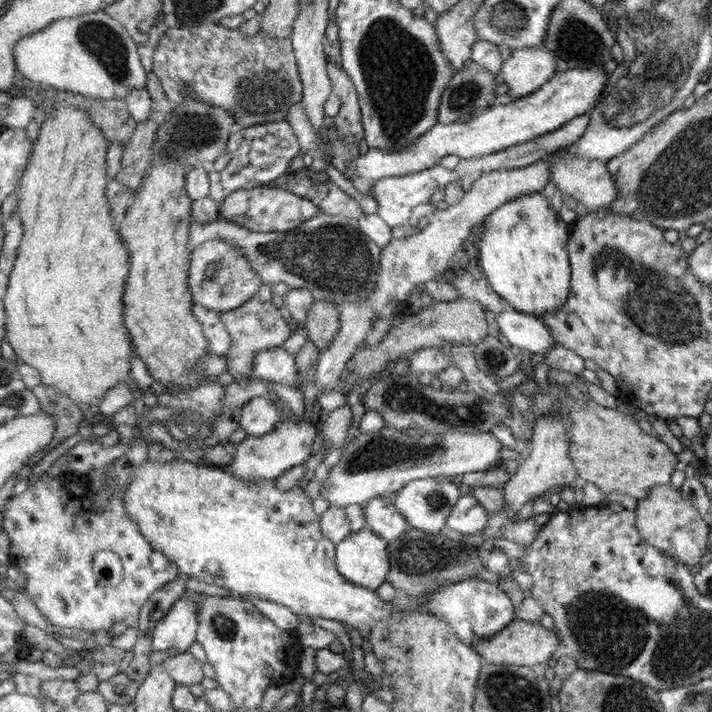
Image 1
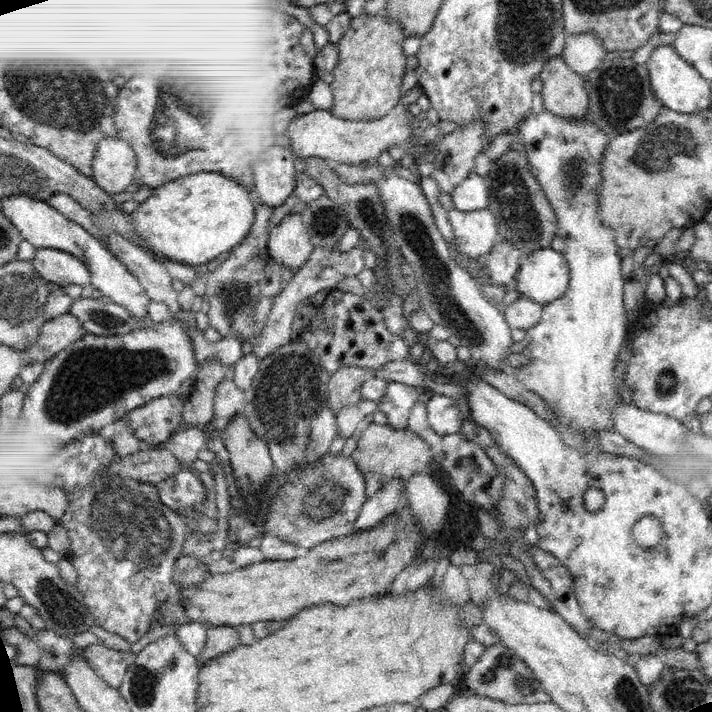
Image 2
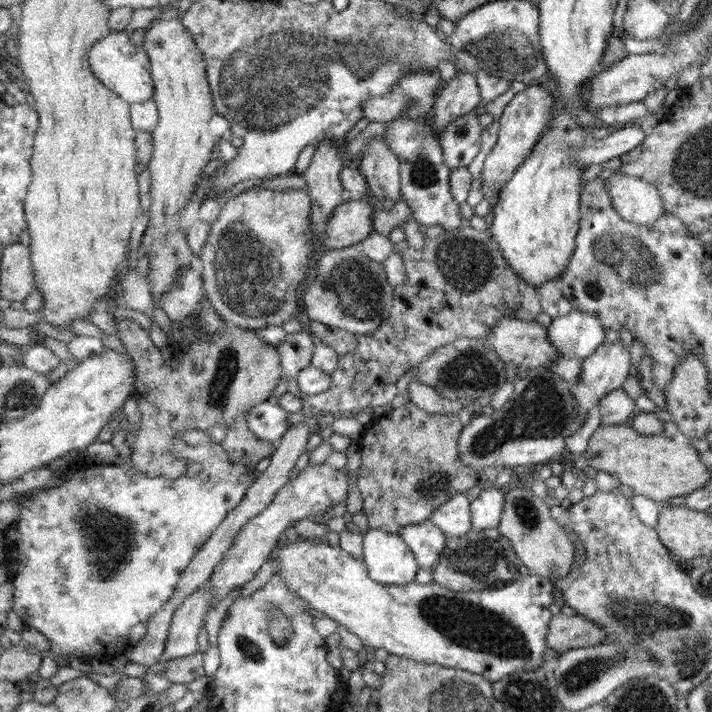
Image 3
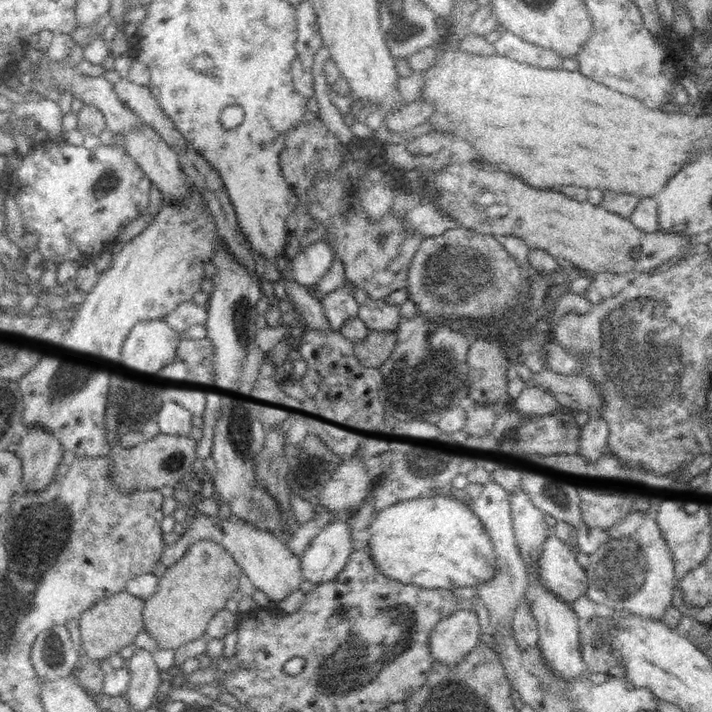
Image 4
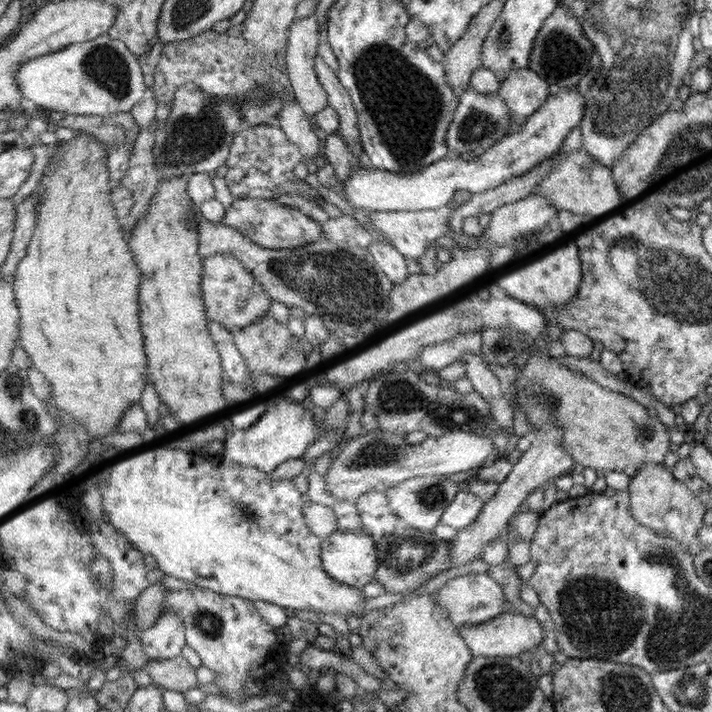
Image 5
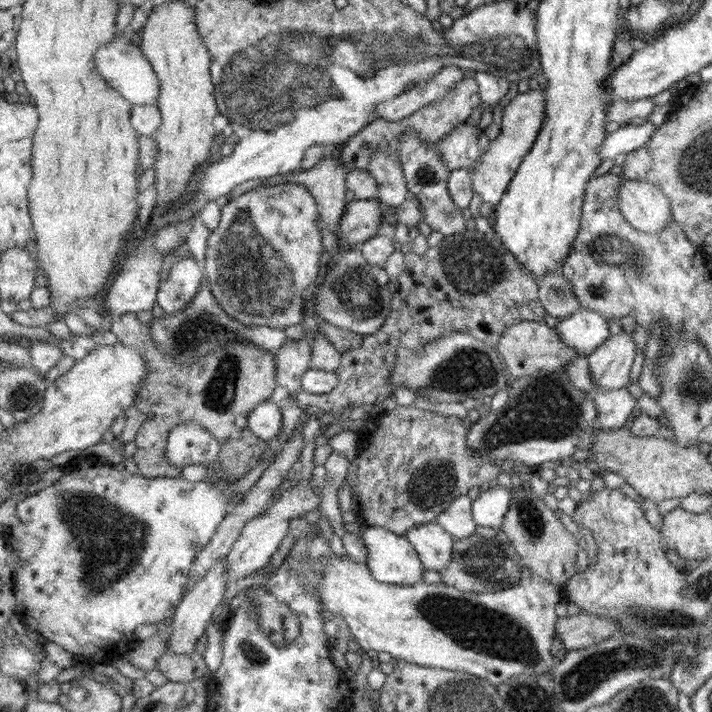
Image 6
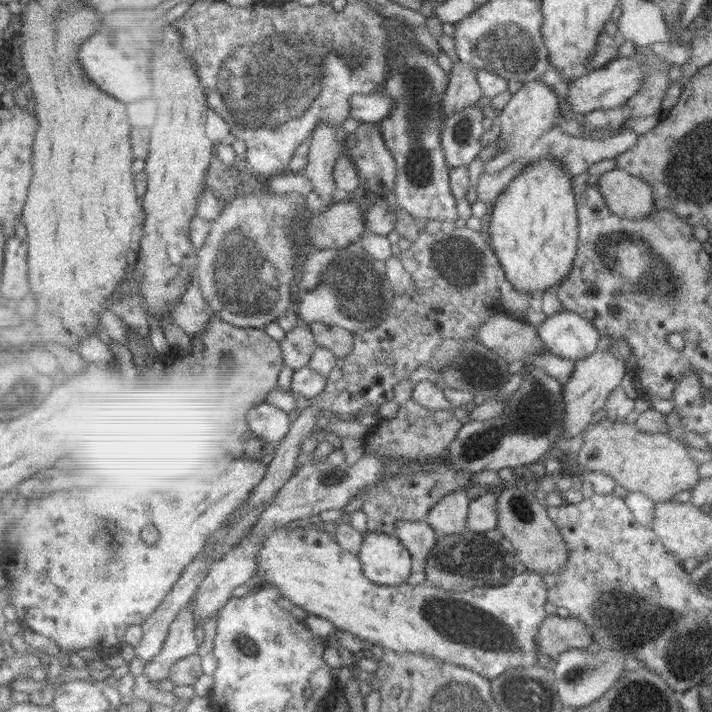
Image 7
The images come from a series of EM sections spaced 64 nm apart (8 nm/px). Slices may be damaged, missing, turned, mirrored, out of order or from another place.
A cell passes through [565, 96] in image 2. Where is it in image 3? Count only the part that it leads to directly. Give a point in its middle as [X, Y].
[566, 632]

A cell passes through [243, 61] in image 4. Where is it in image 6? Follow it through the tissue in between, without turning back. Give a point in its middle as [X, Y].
[103, 551]

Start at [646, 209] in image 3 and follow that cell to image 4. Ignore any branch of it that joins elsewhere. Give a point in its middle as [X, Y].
[450, 640]

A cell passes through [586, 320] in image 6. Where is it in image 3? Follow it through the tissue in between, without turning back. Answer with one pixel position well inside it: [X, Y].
[576, 335]

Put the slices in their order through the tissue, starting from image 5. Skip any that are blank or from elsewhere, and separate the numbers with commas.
5, 1, 2, 4, 7, 3, 6

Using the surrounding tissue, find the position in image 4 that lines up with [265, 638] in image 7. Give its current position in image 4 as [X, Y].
[103, 208]

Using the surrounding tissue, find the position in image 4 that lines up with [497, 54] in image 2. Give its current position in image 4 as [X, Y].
[78, 519]

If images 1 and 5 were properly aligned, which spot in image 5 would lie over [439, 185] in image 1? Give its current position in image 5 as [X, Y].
[456, 221]

